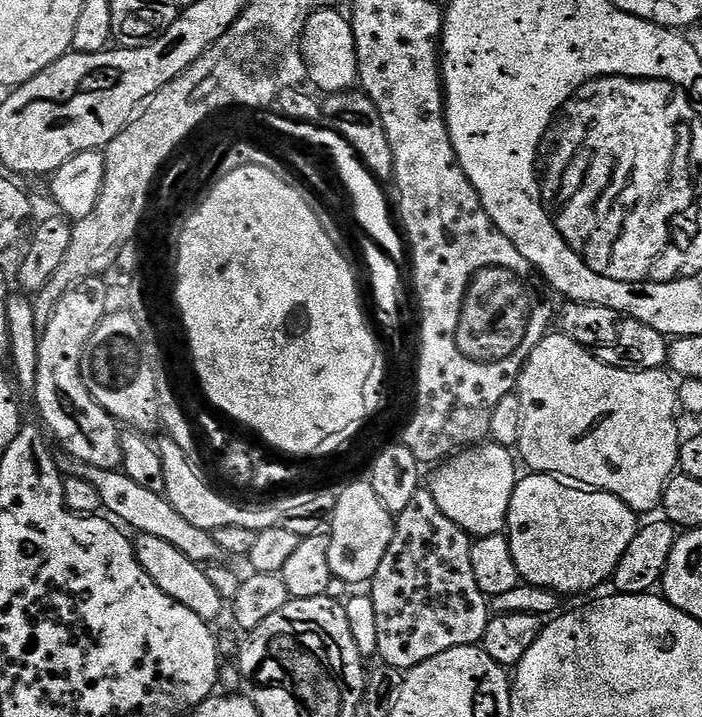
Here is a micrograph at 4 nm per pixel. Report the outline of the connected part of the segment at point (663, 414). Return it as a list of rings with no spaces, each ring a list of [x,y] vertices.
[[[549,334],[534,346],[520,372],[518,395],[522,402],[522,430],[518,456],[525,469],[551,474],[598,492],[609,492],[637,514],[661,507],[664,488],[677,471],[682,435],[676,425],[677,381],[667,371],[655,368],[631,372],[602,362],[574,338]]]

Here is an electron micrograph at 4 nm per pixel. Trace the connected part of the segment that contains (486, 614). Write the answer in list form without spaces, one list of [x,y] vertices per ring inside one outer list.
[[[427,486],[420,487],[414,498],[410,498],[406,510],[395,513],[386,558],[382,558],[370,581],[372,612],[376,615],[376,648],[383,663],[407,670],[451,648],[467,648],[483,641],[490,619],[490,600],[478,590],[478,582],[474,582],[474,566],[470,566],[473,543],[473,537],[442,514]]]

